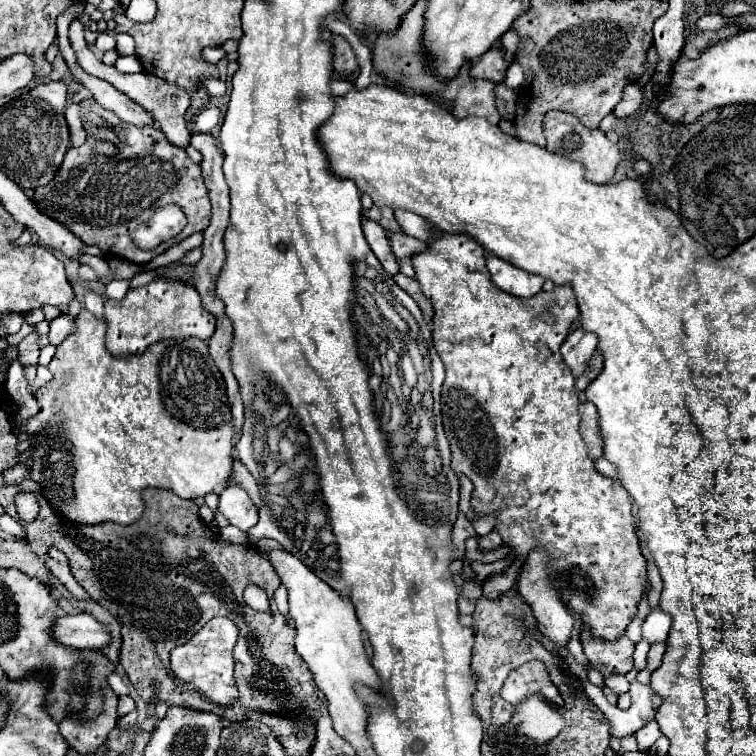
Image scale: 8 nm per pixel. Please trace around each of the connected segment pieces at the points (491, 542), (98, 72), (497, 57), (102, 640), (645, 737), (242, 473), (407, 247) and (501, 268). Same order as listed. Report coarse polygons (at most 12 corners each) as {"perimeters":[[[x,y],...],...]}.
{"perimeters":[[[493,530],[479,537],[478,550],[493,549],[502,544],[500,534]],[[70,24],[80,66],[144,106],[168,140],[184,148],[188,90],[152,74],[122,74],[100,62]],[[490,48],[472,66],[474,78],[504,82],[502,48]],[[90,614],[60,616],[54,634],[64,646],[104,648],[108,626]],[[656,718],[636,732],[638,750],[648,750],[662,734]],[[234,452],[232,482],[242,484],[252,498],[260,486]],[[390,232],[390,240],[396,258],[410,258],[422,252],[426,242],[412,238],[404,232]],[[488,256],[492,282],[512,296],[530,298],[542,290],[542,276]]]}

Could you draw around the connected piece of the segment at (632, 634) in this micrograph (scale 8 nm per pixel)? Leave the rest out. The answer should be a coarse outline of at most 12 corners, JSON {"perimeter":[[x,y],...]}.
{"perimeter":[[640,608],[628,628],[626,634],[636,644],[642,636],[642,622],[648,608]]}

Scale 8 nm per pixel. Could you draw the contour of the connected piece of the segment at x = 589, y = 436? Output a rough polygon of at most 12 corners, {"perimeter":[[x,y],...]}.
{"perimeter":[[580,404],[580,432],[590,448],[590,458],[604,454],[596,406]]}

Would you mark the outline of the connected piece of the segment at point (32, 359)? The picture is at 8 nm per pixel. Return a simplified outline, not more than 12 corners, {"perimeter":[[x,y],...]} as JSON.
{"perimeter":[[32,332],[18,344],[22,366],[38,364],[38,334]]}

